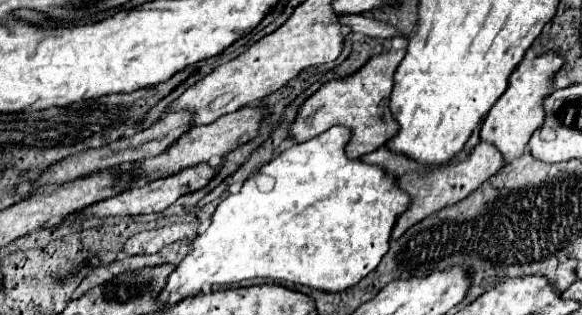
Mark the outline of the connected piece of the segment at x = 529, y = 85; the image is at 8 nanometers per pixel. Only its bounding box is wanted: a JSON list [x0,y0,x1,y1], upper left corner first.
[481,53,563,165]

